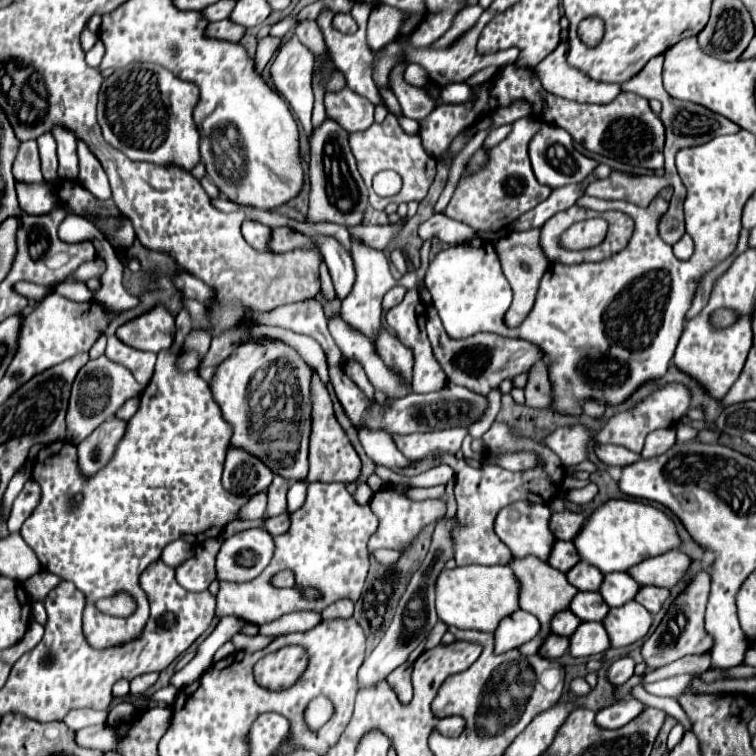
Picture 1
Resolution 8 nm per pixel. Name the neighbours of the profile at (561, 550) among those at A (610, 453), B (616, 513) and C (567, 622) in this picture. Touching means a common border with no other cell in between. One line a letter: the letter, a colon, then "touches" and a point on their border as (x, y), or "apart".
A: apart
B: touches (576, 550)
C: apart

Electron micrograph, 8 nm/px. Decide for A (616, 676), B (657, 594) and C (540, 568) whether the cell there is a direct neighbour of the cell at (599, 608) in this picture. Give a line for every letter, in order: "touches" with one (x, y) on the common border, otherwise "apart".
A: apart
B: apart
C: touches (570, 599)

